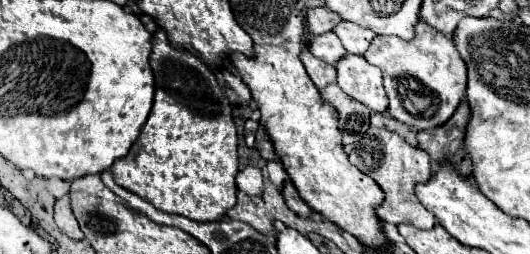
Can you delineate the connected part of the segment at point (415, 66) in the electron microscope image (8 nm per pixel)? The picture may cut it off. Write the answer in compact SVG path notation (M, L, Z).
M424 21L416 25L416 37L412 41L382 35L374 37L364 59L382 69L390 117L408 125L412 131L434 129L446 123L464 99L466 63L458 55L452 39Z

